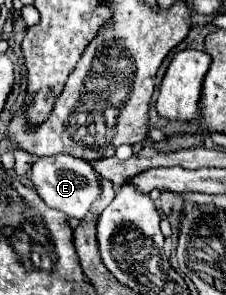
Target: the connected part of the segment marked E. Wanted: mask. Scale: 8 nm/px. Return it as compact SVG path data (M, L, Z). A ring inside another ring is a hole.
M55 154L51 158L37 158L35 164L31 166L29 180L49 208L61 210L67 214L67 218L77 218L77 220L81 220L89 212L91 204L99 198L99 192L101 192L99 190L99 176L91 168L91 164L85 160L73 158L69 154Z

